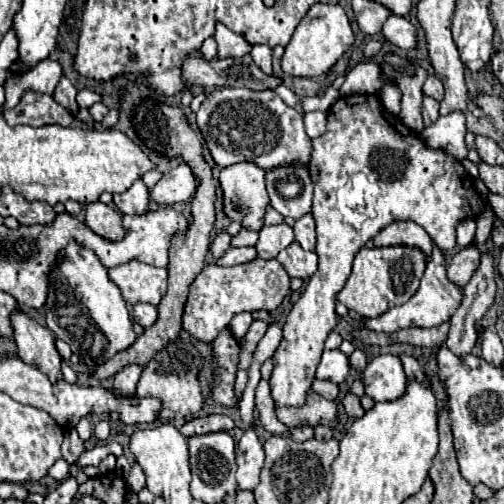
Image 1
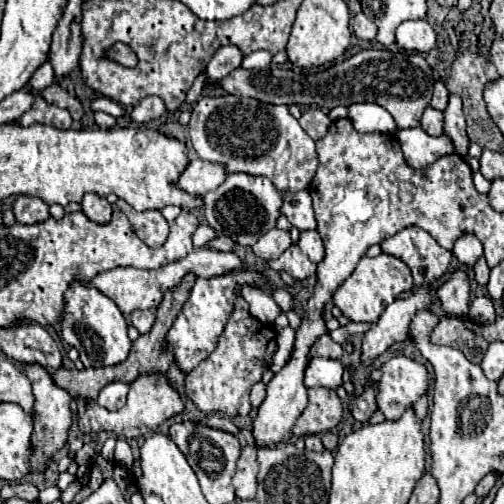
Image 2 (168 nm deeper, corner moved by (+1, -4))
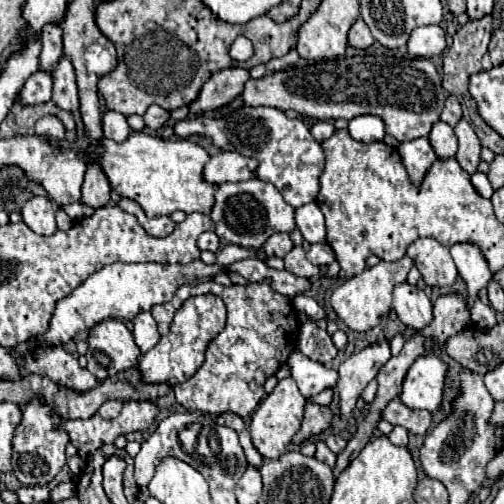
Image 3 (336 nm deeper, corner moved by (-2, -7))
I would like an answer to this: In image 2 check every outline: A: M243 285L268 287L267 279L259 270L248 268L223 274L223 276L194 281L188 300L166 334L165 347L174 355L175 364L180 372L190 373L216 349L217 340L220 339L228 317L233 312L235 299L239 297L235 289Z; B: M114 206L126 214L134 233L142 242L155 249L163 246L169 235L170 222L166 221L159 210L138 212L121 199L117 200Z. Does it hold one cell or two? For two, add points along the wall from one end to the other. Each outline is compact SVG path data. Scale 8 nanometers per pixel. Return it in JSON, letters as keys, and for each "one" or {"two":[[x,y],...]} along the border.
{"A":"one","B":"one"}

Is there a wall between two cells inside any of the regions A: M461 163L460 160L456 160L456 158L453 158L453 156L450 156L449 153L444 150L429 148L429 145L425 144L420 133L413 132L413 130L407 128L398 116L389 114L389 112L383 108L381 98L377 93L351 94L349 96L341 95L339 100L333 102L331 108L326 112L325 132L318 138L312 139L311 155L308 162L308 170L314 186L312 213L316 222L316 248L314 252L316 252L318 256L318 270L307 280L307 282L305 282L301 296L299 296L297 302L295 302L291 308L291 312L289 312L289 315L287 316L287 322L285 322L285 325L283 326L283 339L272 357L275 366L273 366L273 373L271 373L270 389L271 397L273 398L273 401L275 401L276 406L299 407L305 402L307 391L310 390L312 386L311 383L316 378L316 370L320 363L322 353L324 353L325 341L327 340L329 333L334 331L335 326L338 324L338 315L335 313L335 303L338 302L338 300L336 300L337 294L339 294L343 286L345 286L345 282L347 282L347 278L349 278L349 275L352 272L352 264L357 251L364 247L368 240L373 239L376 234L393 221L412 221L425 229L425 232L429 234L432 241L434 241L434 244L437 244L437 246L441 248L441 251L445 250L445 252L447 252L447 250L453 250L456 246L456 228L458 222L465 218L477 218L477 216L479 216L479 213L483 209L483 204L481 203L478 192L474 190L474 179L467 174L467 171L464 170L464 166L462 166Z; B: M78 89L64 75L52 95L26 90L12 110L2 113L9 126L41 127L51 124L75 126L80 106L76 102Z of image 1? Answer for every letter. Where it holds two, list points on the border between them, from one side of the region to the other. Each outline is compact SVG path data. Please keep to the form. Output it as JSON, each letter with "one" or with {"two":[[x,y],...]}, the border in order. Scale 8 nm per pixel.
{"A":"one","B":{"two":[[52,94],[62,105],[74,116]]}}

